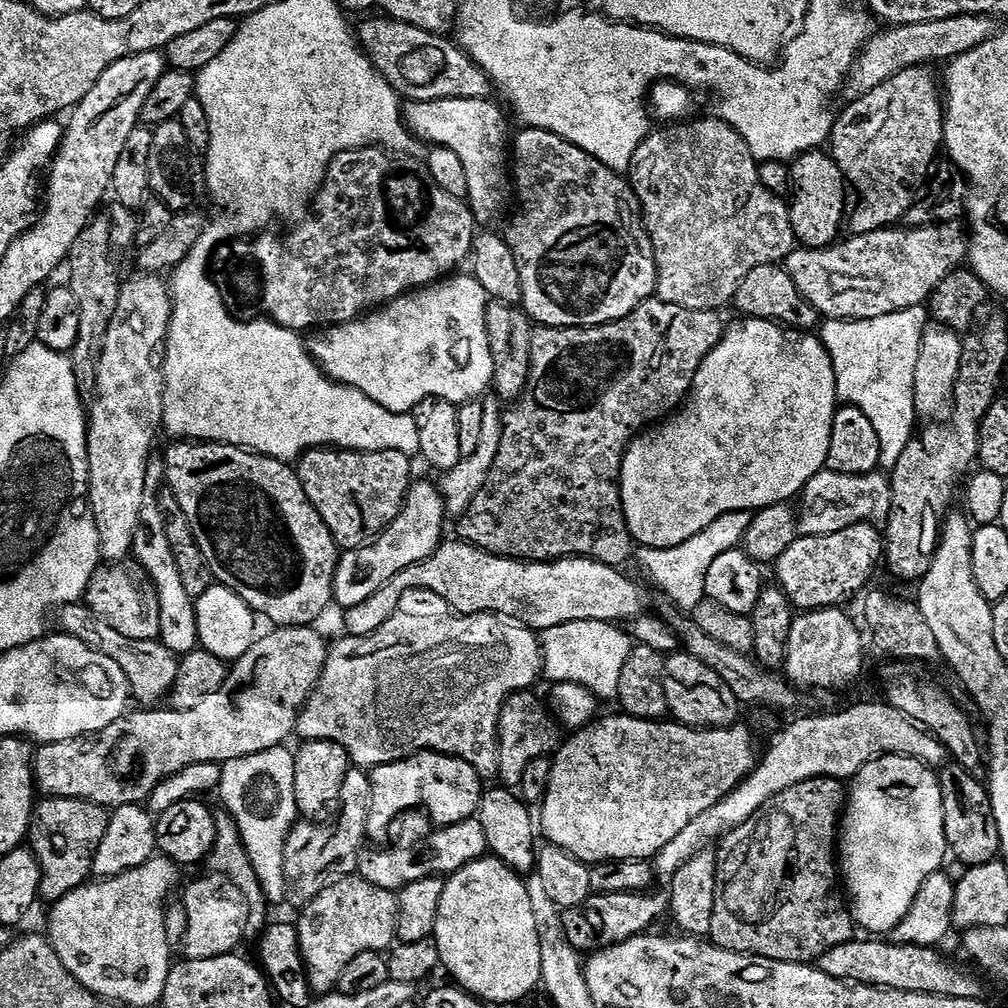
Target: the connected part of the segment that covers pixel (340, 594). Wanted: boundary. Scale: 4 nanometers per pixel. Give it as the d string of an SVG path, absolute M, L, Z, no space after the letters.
M417 479L408 489L404 509L398 518L394 518L390 527L372 543L349 551L341 559L333 592L335 603L340 604L341 609L358 606L358 602L370 598L370 594L378 594L378 590L382 590L390 578L402 574L402 570L430 558L445 539L444 520L446 521L446 509L439 487L433 481L431 484L428 480Z

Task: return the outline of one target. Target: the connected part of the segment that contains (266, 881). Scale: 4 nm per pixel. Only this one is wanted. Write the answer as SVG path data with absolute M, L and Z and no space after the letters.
M288 746L262 750L246 758L234 758L223 765L218 787L218 795L224 799L223 807L232 815L242 834L246 854L250 854L264 898L272 906L282 903L288 896L286 844L298 823L294 798L295 765L293 749L288 749Z

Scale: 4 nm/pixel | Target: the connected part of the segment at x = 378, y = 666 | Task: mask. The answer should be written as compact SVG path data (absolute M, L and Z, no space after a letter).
M401 610L395 612L372 636L350 636L345 635L344 640L337 644L333 643L328 650L328 661L324 667L324 673L320 675L320 681L308 700L304 711L300 713L300 720L296 724L295 735L301 736L301 741L329 740L338 742L346 751L348 759L357 768L371 770L389 764L405 760L415 756L418 752L442 752L446 756L457 756L464 760L481 777L495 777L500 770L500 715L502 706L515 692L526 692L533 687L536 679L541 679L544 671L544 653L542 651L542 640L533 629L506 616L498 616L491 612L480 612L476 616L465 616L463 614L447 614L443 616L440 612L407 612Z

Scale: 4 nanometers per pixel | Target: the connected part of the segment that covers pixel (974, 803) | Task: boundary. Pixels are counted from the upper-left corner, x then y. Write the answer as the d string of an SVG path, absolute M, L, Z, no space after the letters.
M948 762L939 769L940 789L944 799L944 829L948 839L949 853L964 863L968 868L977 868L983 864L989 864L990 861L1000 856L1000 839L998 838L998 822L994 818L992 809L992 800L988 796L987 787L983 783L976 781L977 777L961 764Z

